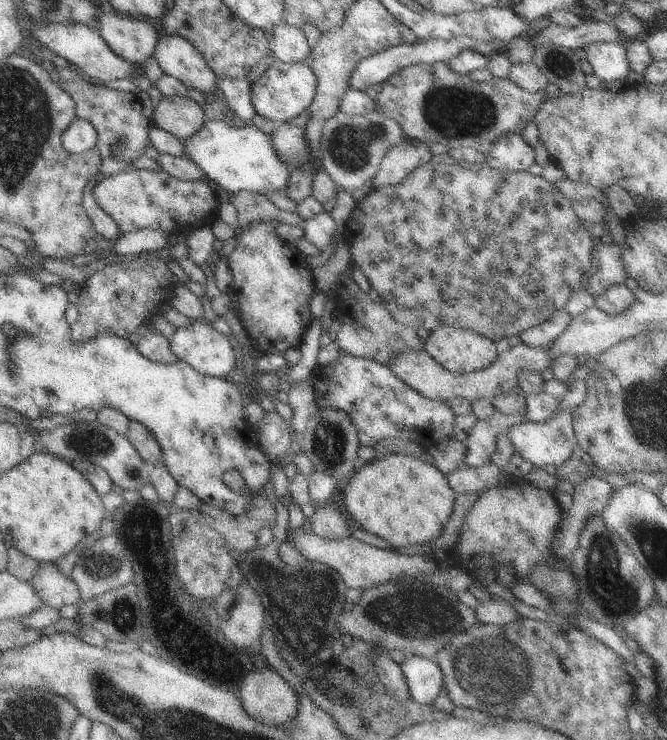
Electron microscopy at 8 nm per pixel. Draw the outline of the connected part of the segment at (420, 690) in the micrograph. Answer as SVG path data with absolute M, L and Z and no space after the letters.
M406 654L399 665L414 702L421 705L434 704L443 689L443 672L437 663L422 656Z

